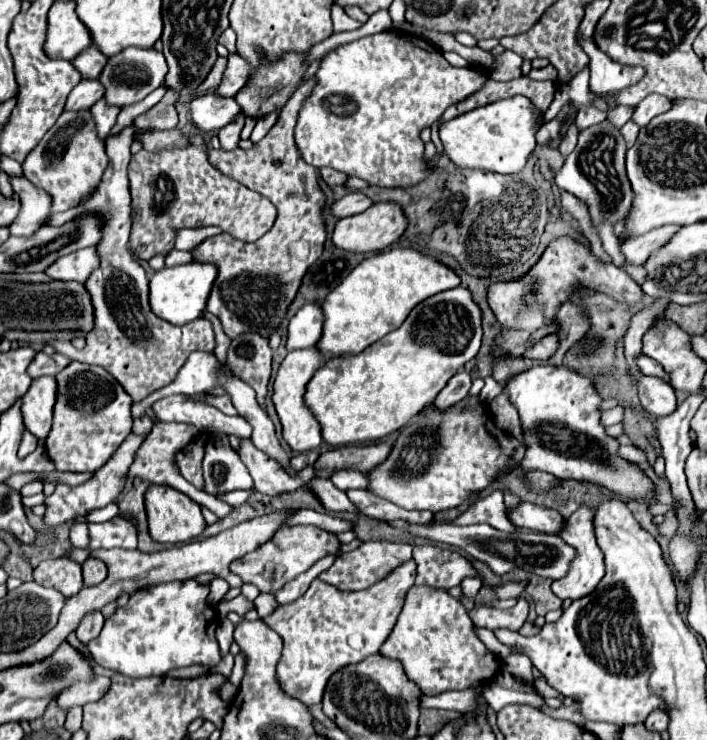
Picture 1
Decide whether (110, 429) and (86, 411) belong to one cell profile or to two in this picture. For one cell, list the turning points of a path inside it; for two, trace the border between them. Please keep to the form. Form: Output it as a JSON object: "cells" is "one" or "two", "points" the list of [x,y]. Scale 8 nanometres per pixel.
{"cells":"one","points":[[97,419]]}

